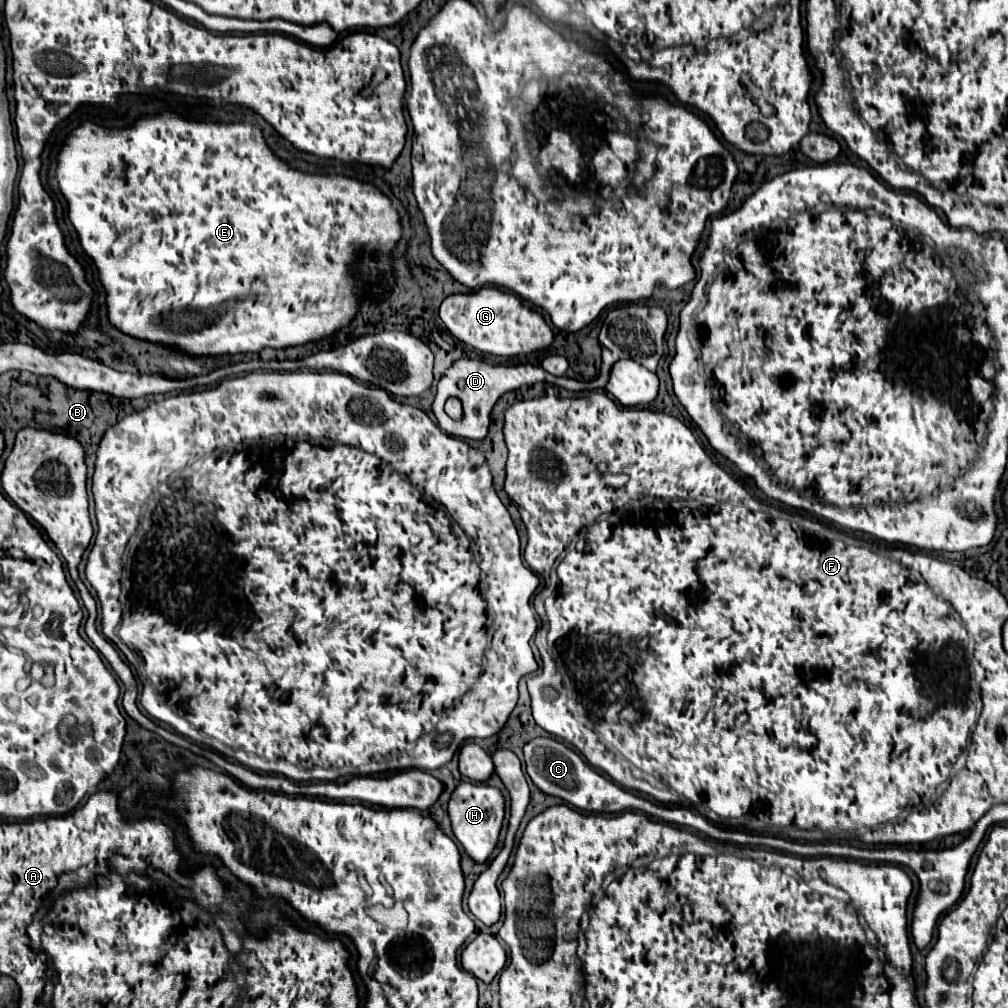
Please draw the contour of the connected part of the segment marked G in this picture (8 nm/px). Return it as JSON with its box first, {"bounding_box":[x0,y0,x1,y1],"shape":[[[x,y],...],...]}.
{"bounding_box":[440,287,554,357],"shape":[[[482,287],[478,291],[452,293],[444,297],[440,305],[440,319],[456,339],[484,353],[502,357],[528,355],[532,351],[550,347],[554,341],[554,333],[544,321],[542,313],[524,305],[518,295],[496,287]]]}

